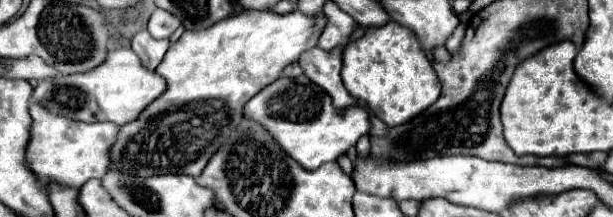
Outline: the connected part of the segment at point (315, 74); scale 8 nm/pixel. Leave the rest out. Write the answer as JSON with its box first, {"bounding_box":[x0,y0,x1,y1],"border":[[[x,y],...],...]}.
{"bounding_box":[299,45,357,109],"border":[[[339,45],[333,51],[323,51],[313,47],[311,51],[305,51],[299,57],[299,65],[303,67],[305,75],[321,85],[333,99],[333,105],[337,109],[347,109],[351,105],[357,105],[357,99],[353,99],[341,81],[341,67],[343,67],[343,47]]]}

